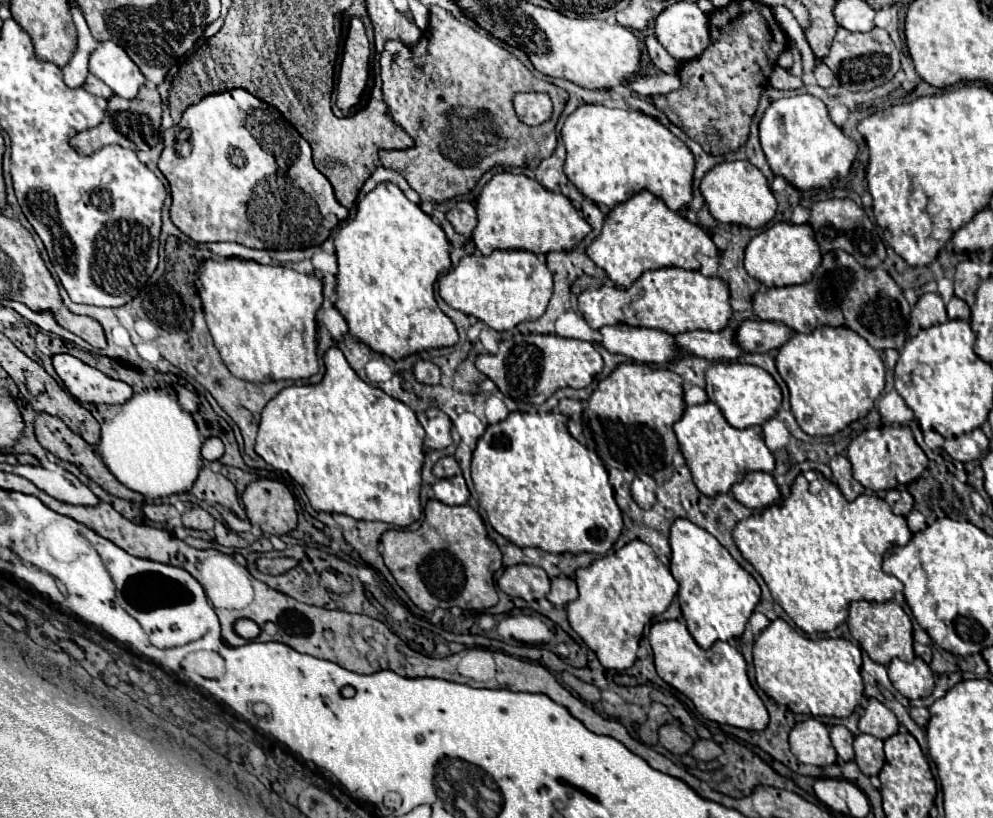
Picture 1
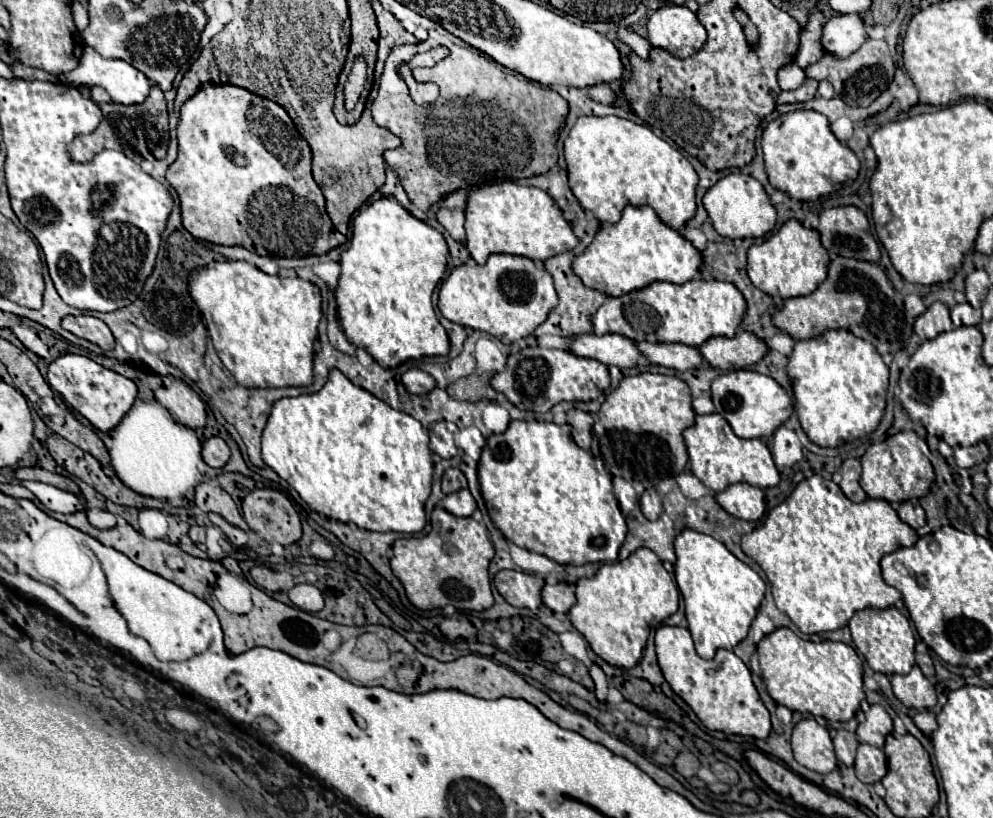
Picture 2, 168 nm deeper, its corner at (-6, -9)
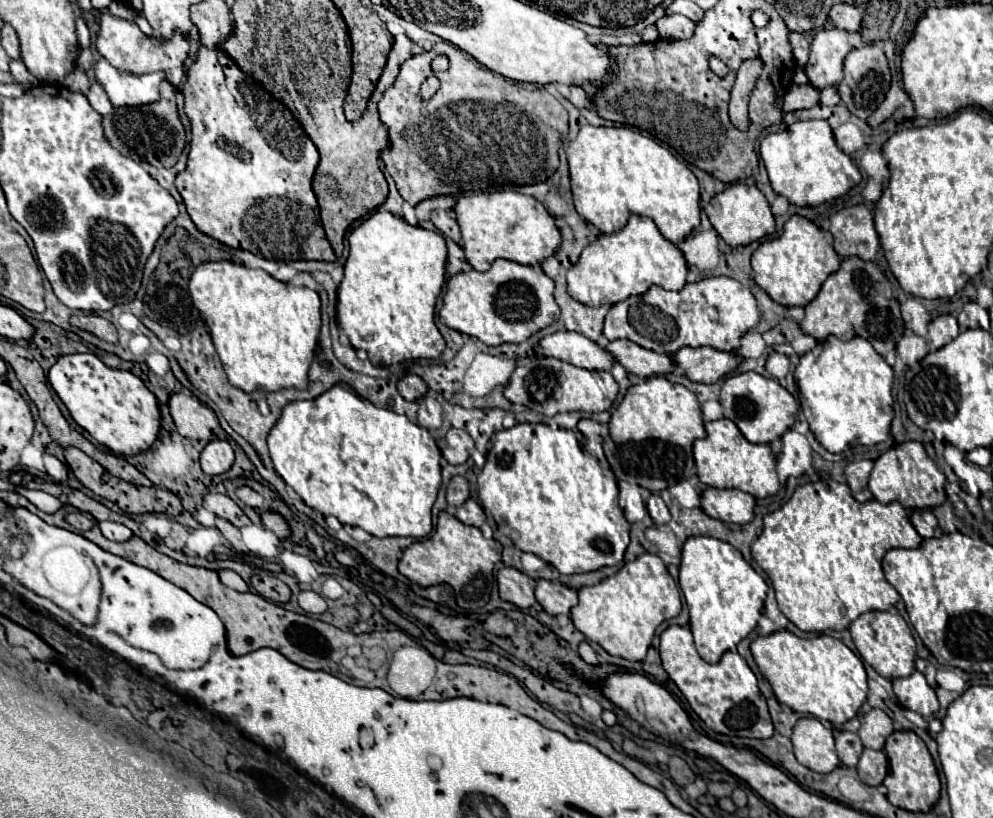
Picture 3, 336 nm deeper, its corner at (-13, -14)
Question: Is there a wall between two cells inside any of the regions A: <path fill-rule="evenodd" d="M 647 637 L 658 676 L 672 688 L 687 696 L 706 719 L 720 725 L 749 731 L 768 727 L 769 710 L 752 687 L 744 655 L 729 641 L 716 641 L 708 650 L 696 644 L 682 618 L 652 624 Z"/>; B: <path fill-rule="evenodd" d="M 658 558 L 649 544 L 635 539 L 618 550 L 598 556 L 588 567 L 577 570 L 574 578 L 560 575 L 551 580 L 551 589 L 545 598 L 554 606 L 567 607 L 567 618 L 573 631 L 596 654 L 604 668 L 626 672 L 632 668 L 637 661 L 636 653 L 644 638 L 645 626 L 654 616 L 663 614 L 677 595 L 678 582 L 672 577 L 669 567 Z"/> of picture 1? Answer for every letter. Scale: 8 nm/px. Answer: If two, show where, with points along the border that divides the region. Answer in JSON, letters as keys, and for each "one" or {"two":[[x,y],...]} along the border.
{"A":"one","B":{"two":[[574,578],[578,594],[567,606]]}}

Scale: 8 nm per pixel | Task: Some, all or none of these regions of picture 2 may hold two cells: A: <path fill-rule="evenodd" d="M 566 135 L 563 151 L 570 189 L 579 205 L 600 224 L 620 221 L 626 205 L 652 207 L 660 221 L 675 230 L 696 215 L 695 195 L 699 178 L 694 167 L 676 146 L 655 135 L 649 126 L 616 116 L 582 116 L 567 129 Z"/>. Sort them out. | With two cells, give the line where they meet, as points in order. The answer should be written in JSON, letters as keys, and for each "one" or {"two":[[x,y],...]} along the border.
{"A":"one"}

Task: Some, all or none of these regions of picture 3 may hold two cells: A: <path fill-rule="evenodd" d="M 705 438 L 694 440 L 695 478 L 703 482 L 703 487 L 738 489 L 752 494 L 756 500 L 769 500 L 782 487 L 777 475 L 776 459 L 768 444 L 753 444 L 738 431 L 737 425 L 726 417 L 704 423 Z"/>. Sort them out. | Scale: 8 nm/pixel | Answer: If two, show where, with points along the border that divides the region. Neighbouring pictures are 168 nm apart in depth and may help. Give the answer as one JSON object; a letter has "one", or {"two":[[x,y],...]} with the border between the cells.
{"A":"one"}

